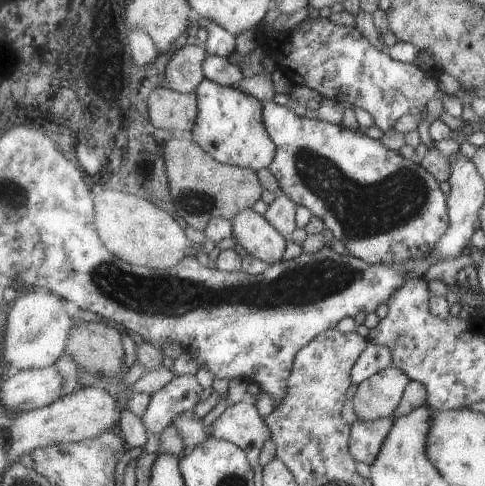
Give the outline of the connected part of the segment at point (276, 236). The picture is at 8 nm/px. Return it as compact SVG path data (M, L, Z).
M247 208L232 221L233 237L248 253L270 265L283 261L289 238L283 236L265 215Z

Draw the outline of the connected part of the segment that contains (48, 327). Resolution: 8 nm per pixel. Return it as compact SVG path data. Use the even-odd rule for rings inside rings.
M34 290L15 299L8 312L7 330L1 346L4 362L19 371L53 366L69 348L70 332L75 319L65 310L67 300L57 293Z

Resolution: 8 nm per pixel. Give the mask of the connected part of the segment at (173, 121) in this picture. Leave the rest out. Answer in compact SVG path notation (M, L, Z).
M157 85L150 95L149 111L156 128L192 133L200 112L198 95L195 92L179 93Z

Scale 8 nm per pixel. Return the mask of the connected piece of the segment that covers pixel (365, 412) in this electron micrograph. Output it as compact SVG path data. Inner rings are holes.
M394 364L357 387L353 398L357 420L373 420L394 416L412 380Z

